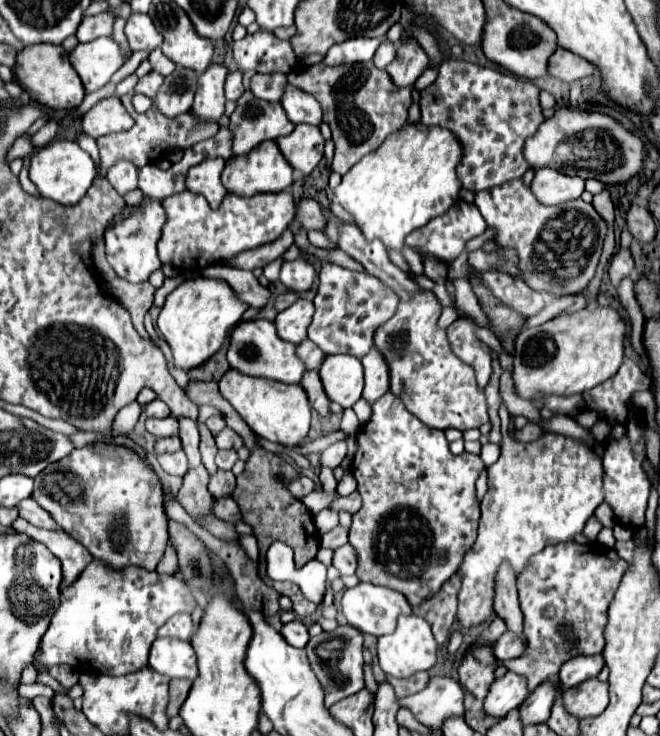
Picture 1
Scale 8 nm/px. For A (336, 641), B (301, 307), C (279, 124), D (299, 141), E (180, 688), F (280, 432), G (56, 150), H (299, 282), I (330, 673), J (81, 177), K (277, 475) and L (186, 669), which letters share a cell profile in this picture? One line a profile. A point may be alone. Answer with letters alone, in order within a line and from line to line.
A I
B
C
D
E
F
G J
H
K
L

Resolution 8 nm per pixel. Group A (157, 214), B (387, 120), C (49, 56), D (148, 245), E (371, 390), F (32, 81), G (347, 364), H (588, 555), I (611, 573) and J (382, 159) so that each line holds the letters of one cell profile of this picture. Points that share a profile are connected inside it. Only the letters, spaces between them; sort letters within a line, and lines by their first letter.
A D
B
C F
E
G
H I
J

